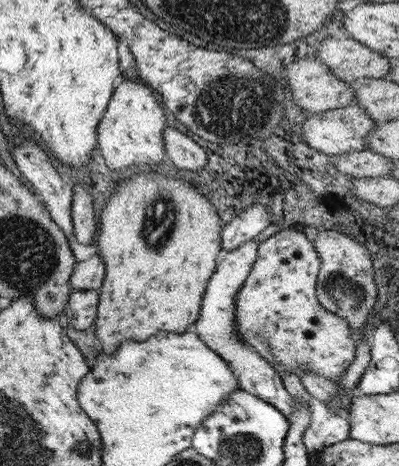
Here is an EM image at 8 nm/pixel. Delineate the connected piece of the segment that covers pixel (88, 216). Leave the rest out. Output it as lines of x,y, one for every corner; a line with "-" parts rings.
78,183
72,185
73,196
71,199
71,224
74,239
82,245
92,243
90,240
94,237
96,223
94,222
94,209
92,209
92,197
90,193
80,187

